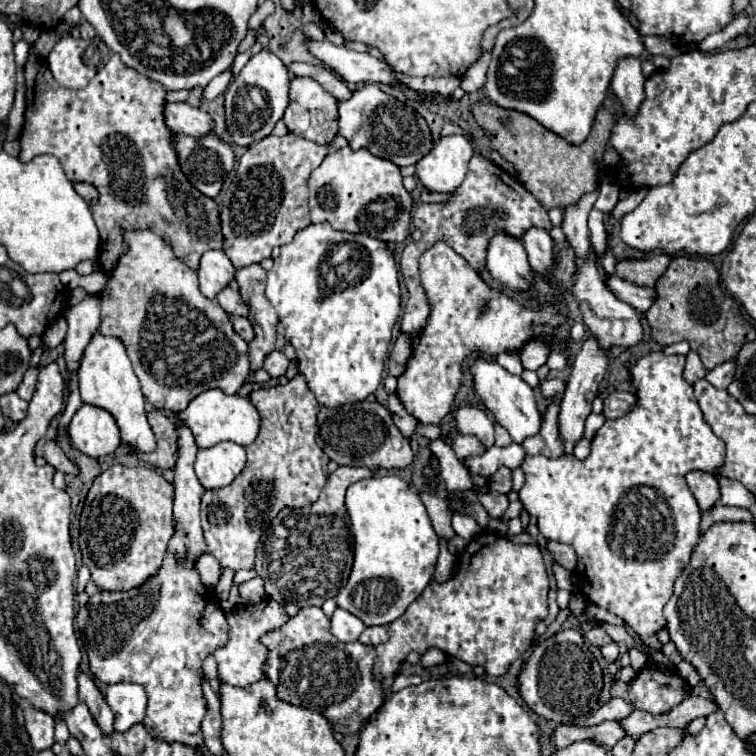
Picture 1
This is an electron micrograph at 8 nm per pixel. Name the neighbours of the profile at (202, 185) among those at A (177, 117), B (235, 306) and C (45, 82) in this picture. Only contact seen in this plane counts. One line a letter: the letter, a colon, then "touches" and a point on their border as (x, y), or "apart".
A: touches (192, 135)
B: apart
C: touches (184, 172)

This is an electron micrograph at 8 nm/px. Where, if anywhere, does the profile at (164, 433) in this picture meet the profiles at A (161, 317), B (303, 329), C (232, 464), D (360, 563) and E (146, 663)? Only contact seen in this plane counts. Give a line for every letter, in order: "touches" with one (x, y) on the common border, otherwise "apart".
A: touches (163, 410)
B: apart
C: apart
D: apart
E: touches (178, 444)

